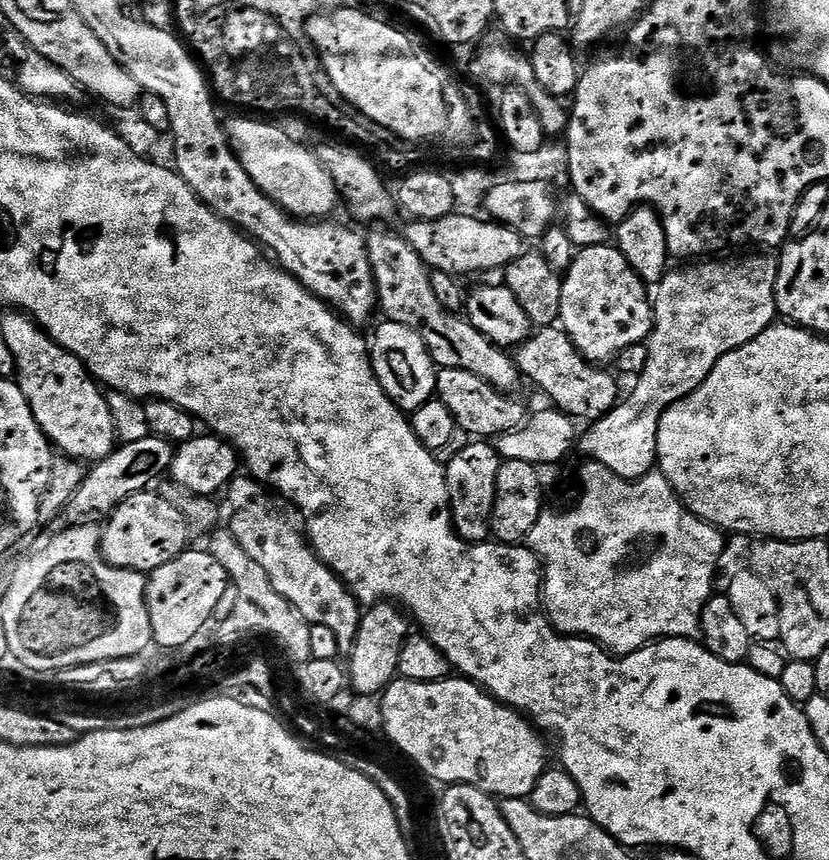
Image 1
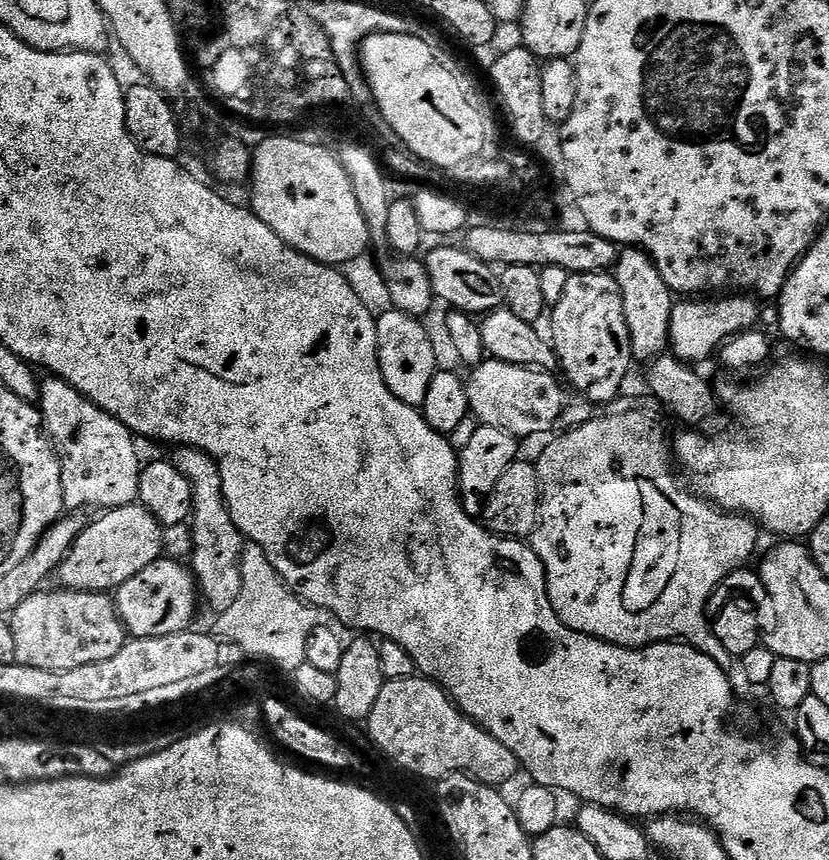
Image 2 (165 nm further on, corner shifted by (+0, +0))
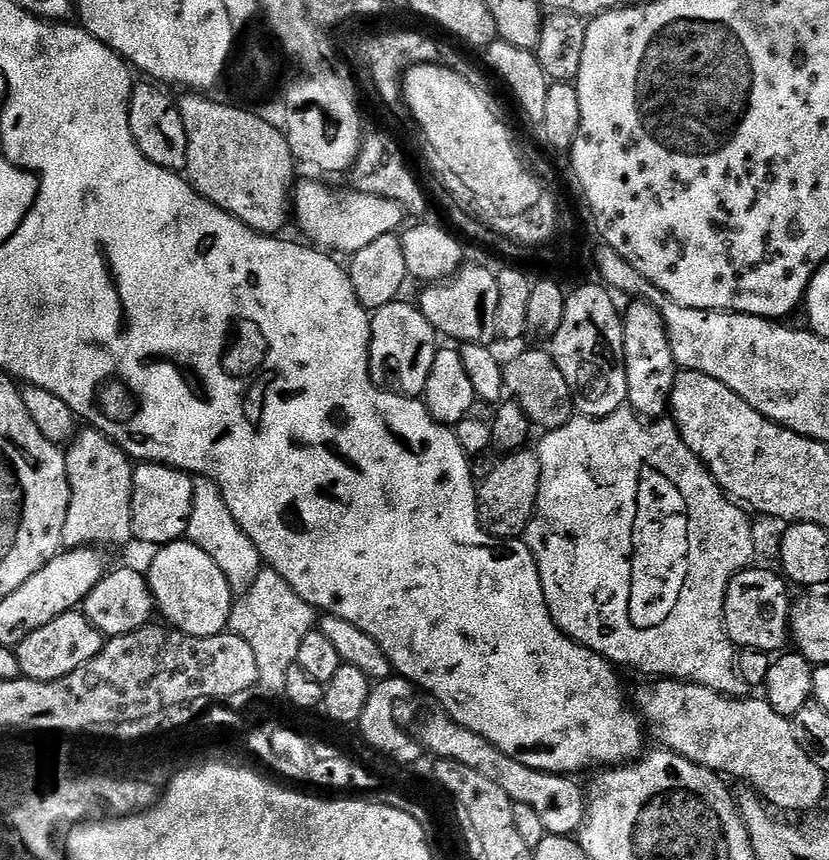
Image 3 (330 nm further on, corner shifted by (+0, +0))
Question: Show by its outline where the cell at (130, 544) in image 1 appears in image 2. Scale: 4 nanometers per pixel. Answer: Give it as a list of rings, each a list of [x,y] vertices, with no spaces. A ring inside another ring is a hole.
[[[139,502],[127,504],[121,508],[109,508],[103,514],[97,516],[100,517],[93,524],[91,521],[82,530],[82,534],[74,542],[70,554],[61,562],[58,577],[60,576],[59,583],[61,585],[82,592],[108,594],[122,587],[126,582],[130,582],[130,578],[134,578],[134,574],[146,570],[146,566],[150,566],[154,561],[165,555],[164,532],[166,532],[166,528],[165,525],[158,522],[158,518],[154,518],[154,514],[150,514],[150,510],[146,510],[144,505]]]

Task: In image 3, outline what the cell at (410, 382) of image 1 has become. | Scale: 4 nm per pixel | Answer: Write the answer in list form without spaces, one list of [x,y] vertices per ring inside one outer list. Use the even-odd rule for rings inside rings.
[[[397,298],[371,313],[372,341],[368,365],[372,368],[372,379],[377,385],[384,386],[387,380],[393,380],[403,395],[420,398],[426,390],[426,378],[430,378],[430,366],[434,366],[438,333],[415,303],[403,304],[402,301]]]

